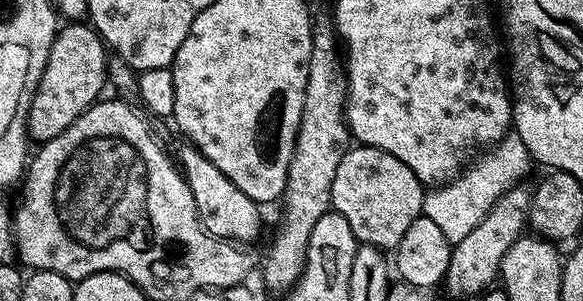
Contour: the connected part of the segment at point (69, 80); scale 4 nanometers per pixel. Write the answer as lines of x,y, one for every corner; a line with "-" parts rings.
68,22
57,31
40,84
31,93
32,105
29,108
27,105
26,108
26,132
33,141
58,138
58,134
62,134
66,126
74,123
91,104
101,99
100,91
108,80
108,56
110,57
109,49
91,23

